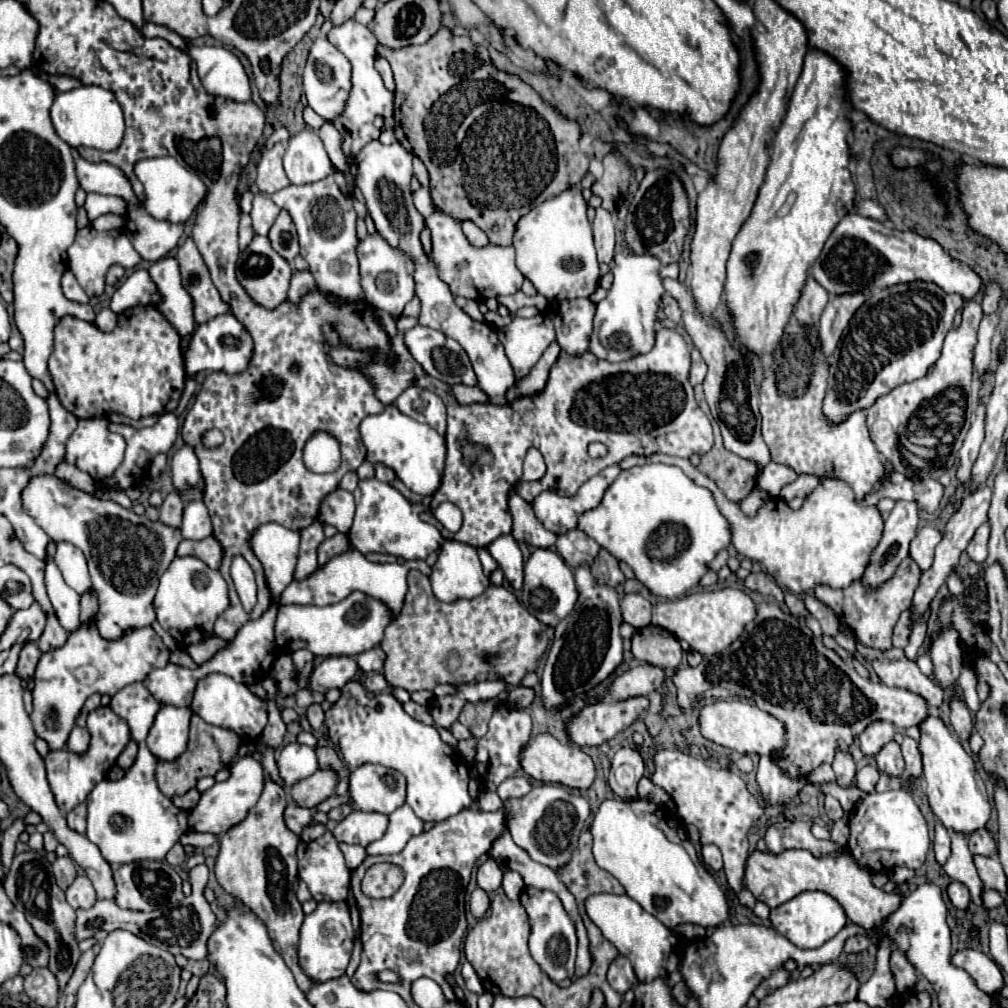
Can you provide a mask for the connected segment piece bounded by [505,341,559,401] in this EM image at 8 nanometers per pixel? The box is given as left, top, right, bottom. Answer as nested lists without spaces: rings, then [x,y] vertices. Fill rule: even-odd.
[[[553,341],[551,345],[549,345],[549,349],[543,353],[543,357],[537,361],[537,365],[529,371],[529,375],[527,377],[523,377],[523,379],[519,379],[513,387],[509,387],[509,391],[507,391],[507,401],[513,401],[513,399],[517,399],[517,397],[521,397],[521,395],[535,395],[535,393],[539,393],[543,387],[545,387],[545,383],[547,383],[547,377],[549,377],[549,369],[551,369],[551,365],[557,361],[557,357],[559,357],[559,345],[557,345],[557,341]]]

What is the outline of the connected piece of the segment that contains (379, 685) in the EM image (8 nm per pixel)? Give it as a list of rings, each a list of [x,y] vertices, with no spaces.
[[[369,673],[367,679],[365,679],[365,687],[367,687],[367,691],[381,693],[383,689],[387,689],[387,681],[381,673]]]

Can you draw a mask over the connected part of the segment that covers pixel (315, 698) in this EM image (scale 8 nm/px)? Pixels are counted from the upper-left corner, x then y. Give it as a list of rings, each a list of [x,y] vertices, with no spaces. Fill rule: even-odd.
[[[299,689],[297,693],[297,703],[299,703],[299,707],[309,707],[309,705],[313,705],[313,703],[323,703],[325,701],[325,695],[323,693],[311,693],[309,689]]]

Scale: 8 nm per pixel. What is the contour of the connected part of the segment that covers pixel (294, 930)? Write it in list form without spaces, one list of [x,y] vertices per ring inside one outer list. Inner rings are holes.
[[[265,775],[265,787],[249,815],[235,827],[231,827],[221,839],[219,839],[219,855],[215,861],[215,875],[221,887],[231,893],[233,897],[241,899],[253,913],[259,915],[259,919],[267,925],[269,935],[273,939],[275,949],[285,959],[287,967],[293,971],[295,981],[303,993],[307,993],[313,985],[313,981],[301,971],[297,963],[297,941],[299,941],[299,927],[303,923],[303,911],[301,903],[295,897],[297,891],[297,843],[299,837],[287,829],[283,821],[283,811],[287,807],[287,793],[281,785],[277,785],[271,777]],[[275,849],[283,869],[275,871],[267,863],[267,851]]]

